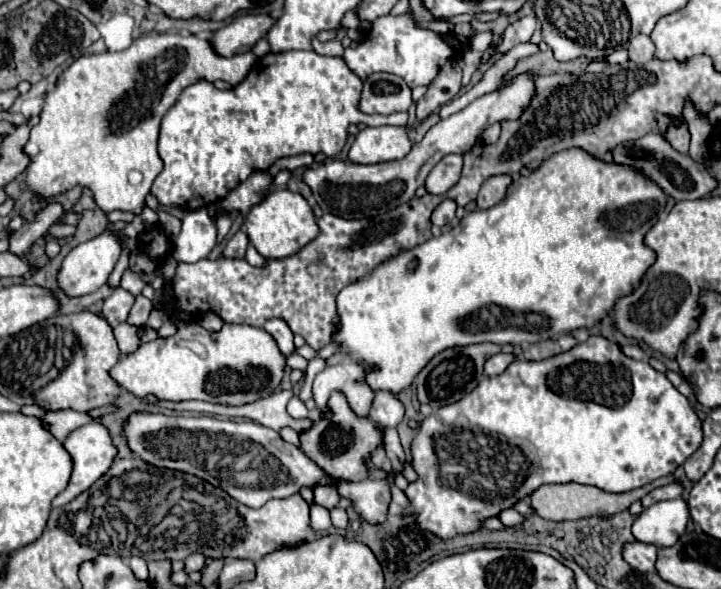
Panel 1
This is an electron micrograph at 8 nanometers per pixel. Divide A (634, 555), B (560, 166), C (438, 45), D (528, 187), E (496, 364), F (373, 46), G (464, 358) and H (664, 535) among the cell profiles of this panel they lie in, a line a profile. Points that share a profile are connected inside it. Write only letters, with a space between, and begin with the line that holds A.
A
B D
C F
E
G
H

